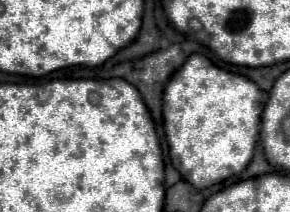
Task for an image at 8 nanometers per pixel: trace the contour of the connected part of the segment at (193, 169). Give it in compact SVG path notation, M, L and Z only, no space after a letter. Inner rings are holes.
M203 54L189 56L163 92L163 126L175 170L195 188L243 172L255 150L263 104L265 94L253 80L217 68Z

